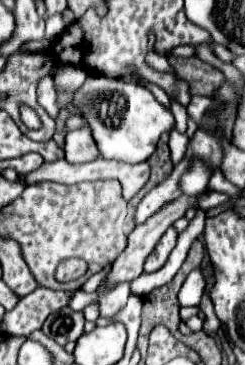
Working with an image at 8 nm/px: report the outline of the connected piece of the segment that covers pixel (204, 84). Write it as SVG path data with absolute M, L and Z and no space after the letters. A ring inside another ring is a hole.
M172 56L170 58L172 59L169 61L175 67L176 74L188 82L189 92L192 96L211 97L215 93L215 87L221 85L221 81L225 81L225 77L219 69L201 61L199 57L184 59Z

